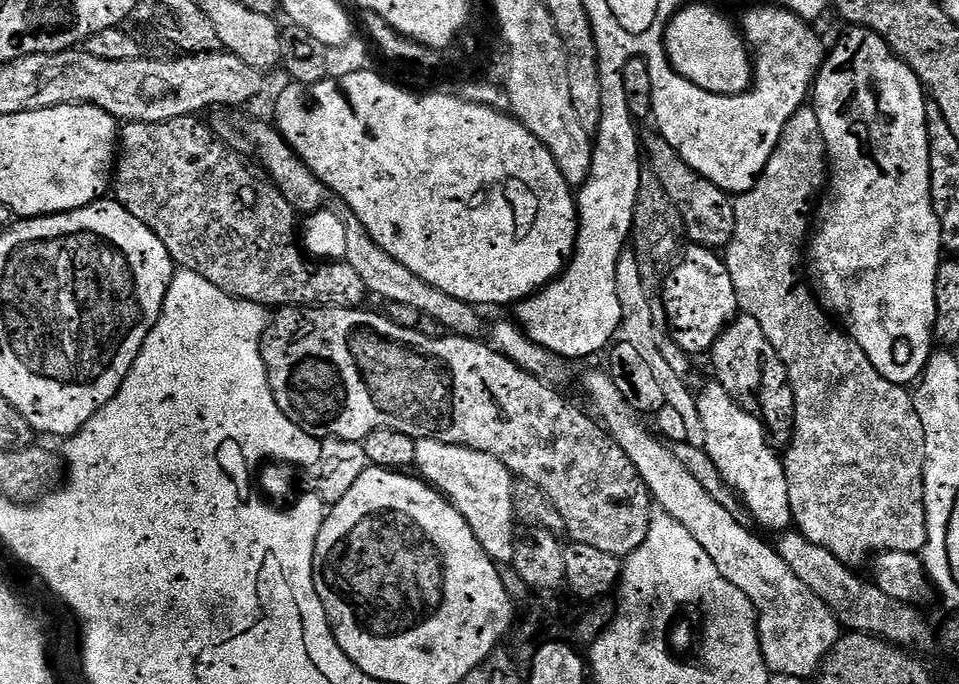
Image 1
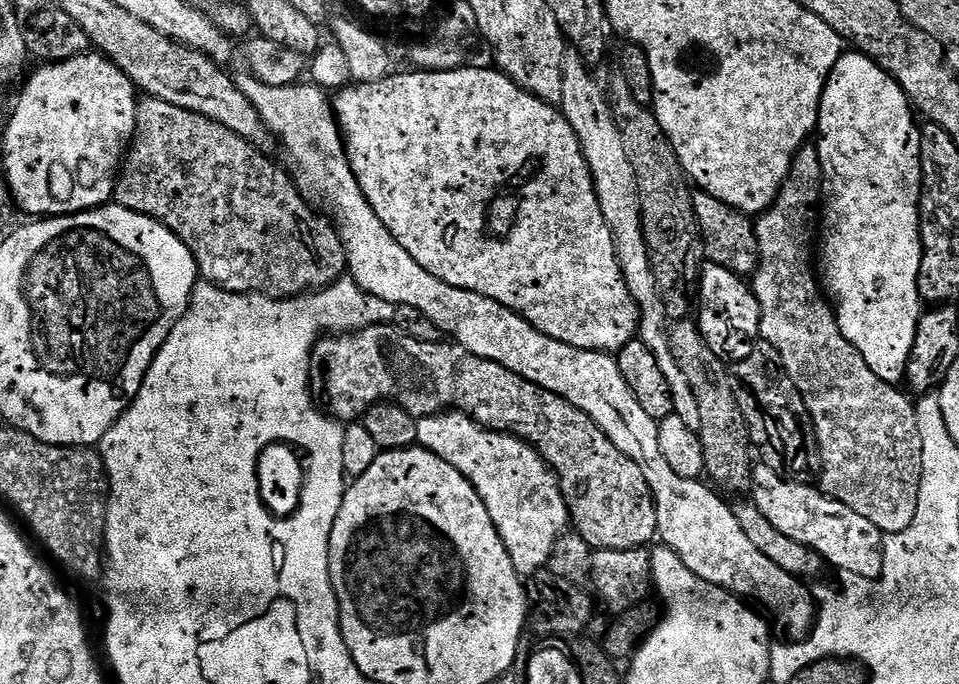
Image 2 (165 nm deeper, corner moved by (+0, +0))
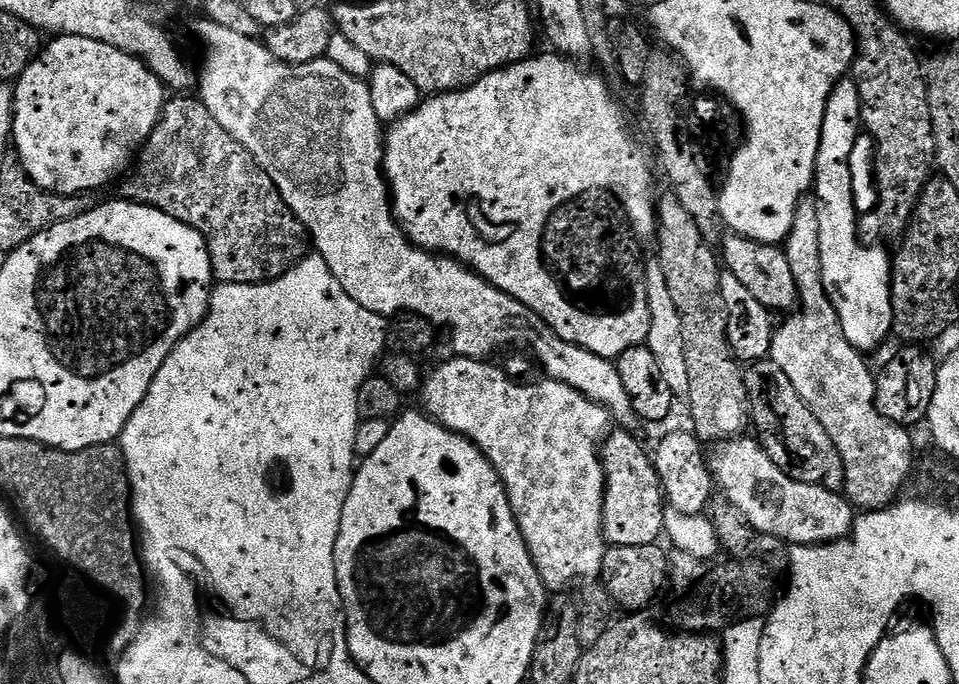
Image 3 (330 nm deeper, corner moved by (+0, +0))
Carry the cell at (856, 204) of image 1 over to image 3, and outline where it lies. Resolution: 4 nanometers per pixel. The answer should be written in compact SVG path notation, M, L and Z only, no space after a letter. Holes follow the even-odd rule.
M845 78L839 84L834 86L834 90L828 99L826 106L826 114L822 118L822 134L820 135L820 145L818 146L818 158L816 159L816 179L814 181L814 196L818 201L816 209L818 210L818 246L822 254L822 286L826 286L826 294L830 298L830 302L834 306L834 310L838 314L838 322L842 326L842 334L846 338L846 342L850 342L850 346L854 346L861 354L869 354L887 336L893 335L892 330L892 261L891 255L887 256L880 248L871 248L868 244L860 244L860 240L856 237L856 196L852 193L852 168L848 163L852 160L852 151L856 148L856 135L861 135L862 121L860 118L860 95L856 89L856 82L851 78Z

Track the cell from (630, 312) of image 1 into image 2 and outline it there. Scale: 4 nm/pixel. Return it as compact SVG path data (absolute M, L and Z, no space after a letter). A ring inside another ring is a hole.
M565 51L562 62L562 98L559 107L582 146L594 182L598 206L602 206L602 218L606 218L606 226L610 226L610 234L614 238L616 257L622 266L622 278L626 278L626 286L640 308L638 338L648 347L650 354L658 358L658 366L662 366L662 374L666 374L666 382L670 382L670 394L674 398L674 415L682 418L682 422L686 422L690 430L699 432L698 401L694 399L694 390L690 390L690 382L682 378L682 370L678 370L678 362L674 362L674 354L670 350L668 341L670 313L665 308L664 297L656 285L642 230L638 177L634 175L634 166L630 166L630 158L626 158L626 150L622 147L622 134L618 134L616 120L612 117L609 93L605 89L604 92L600 89L600 84L592 77L592 72L593 69L585 64L584 59L576 51Z

